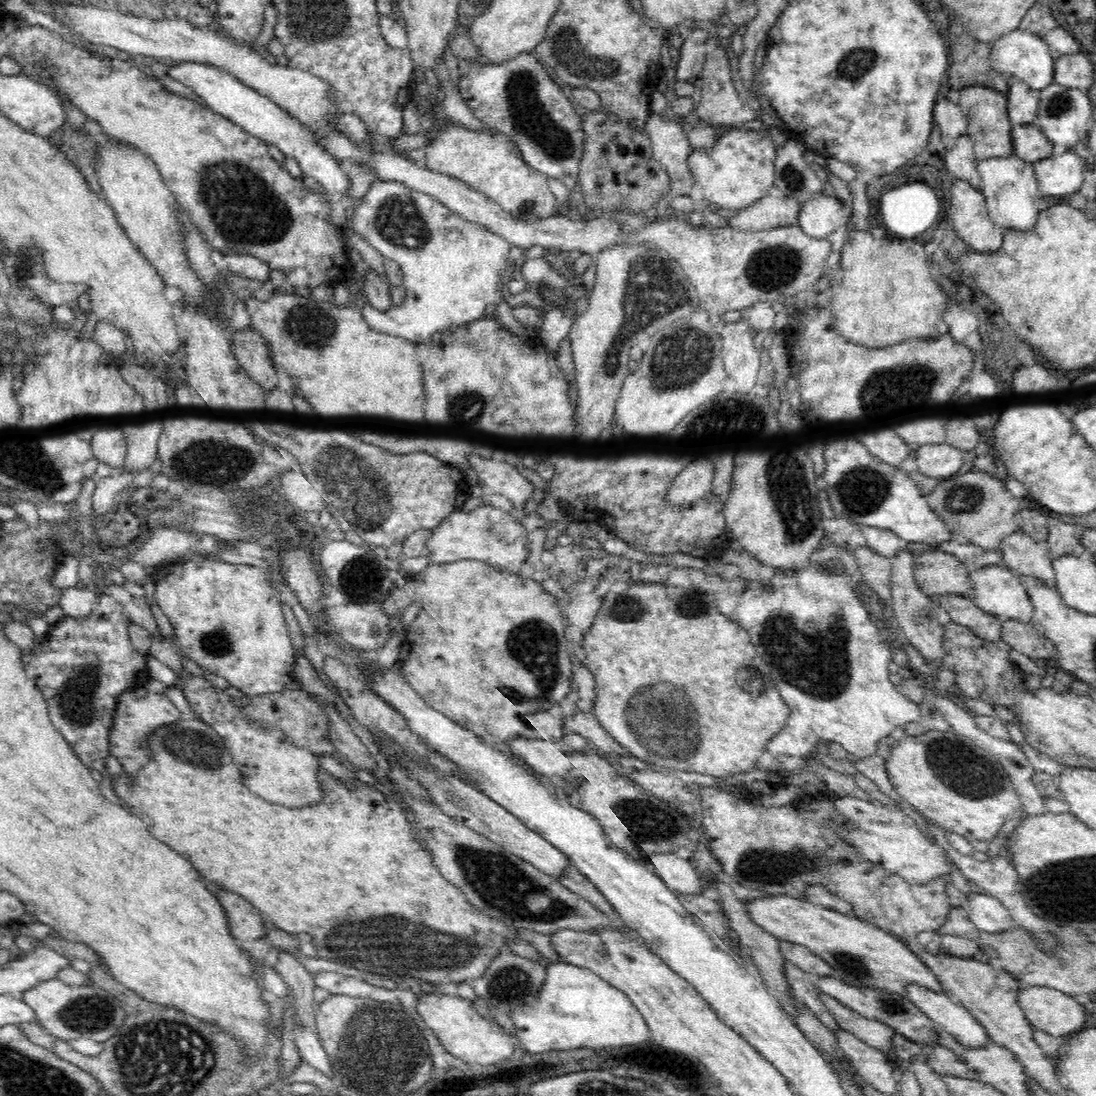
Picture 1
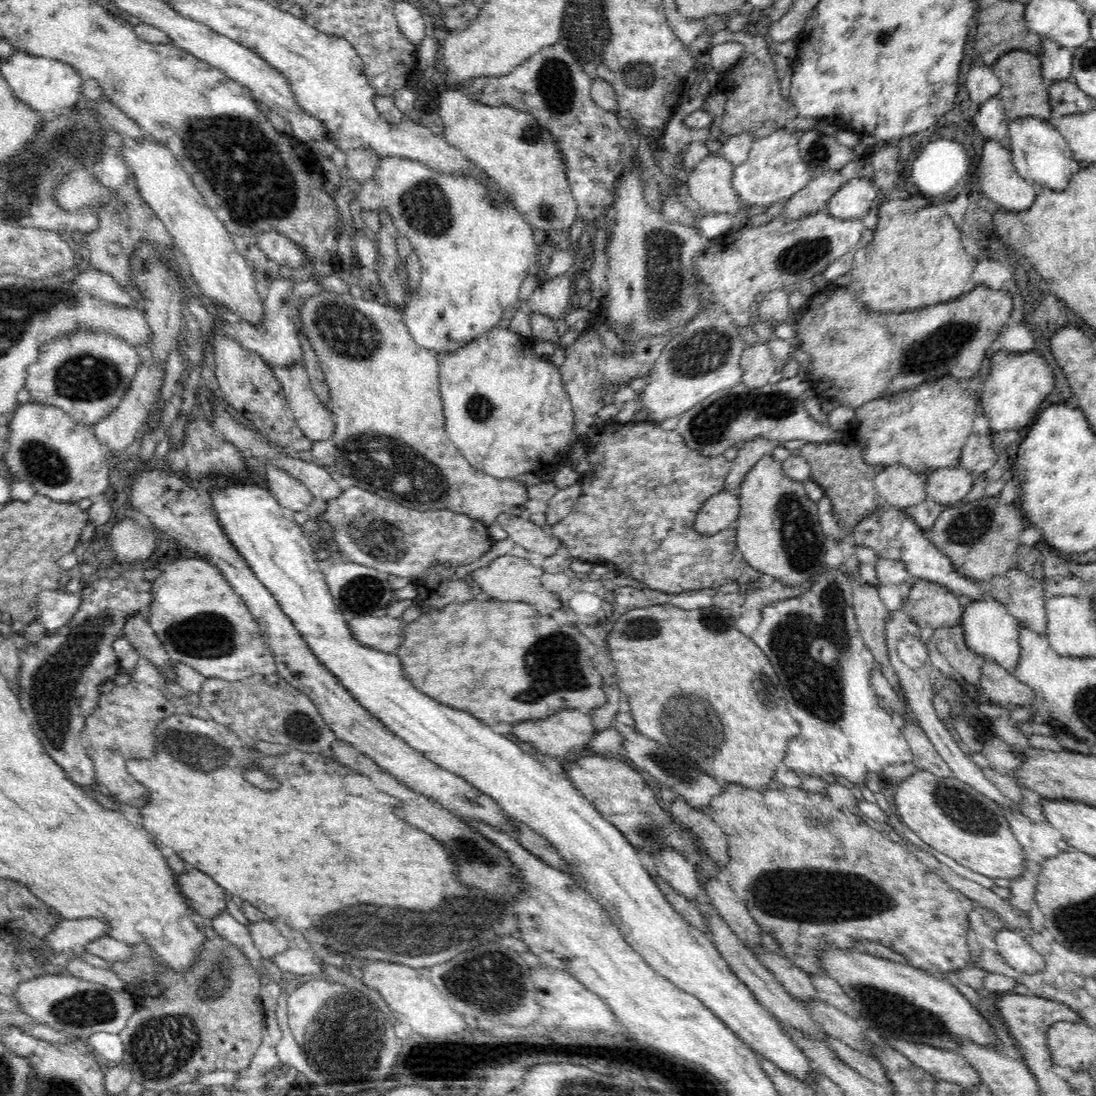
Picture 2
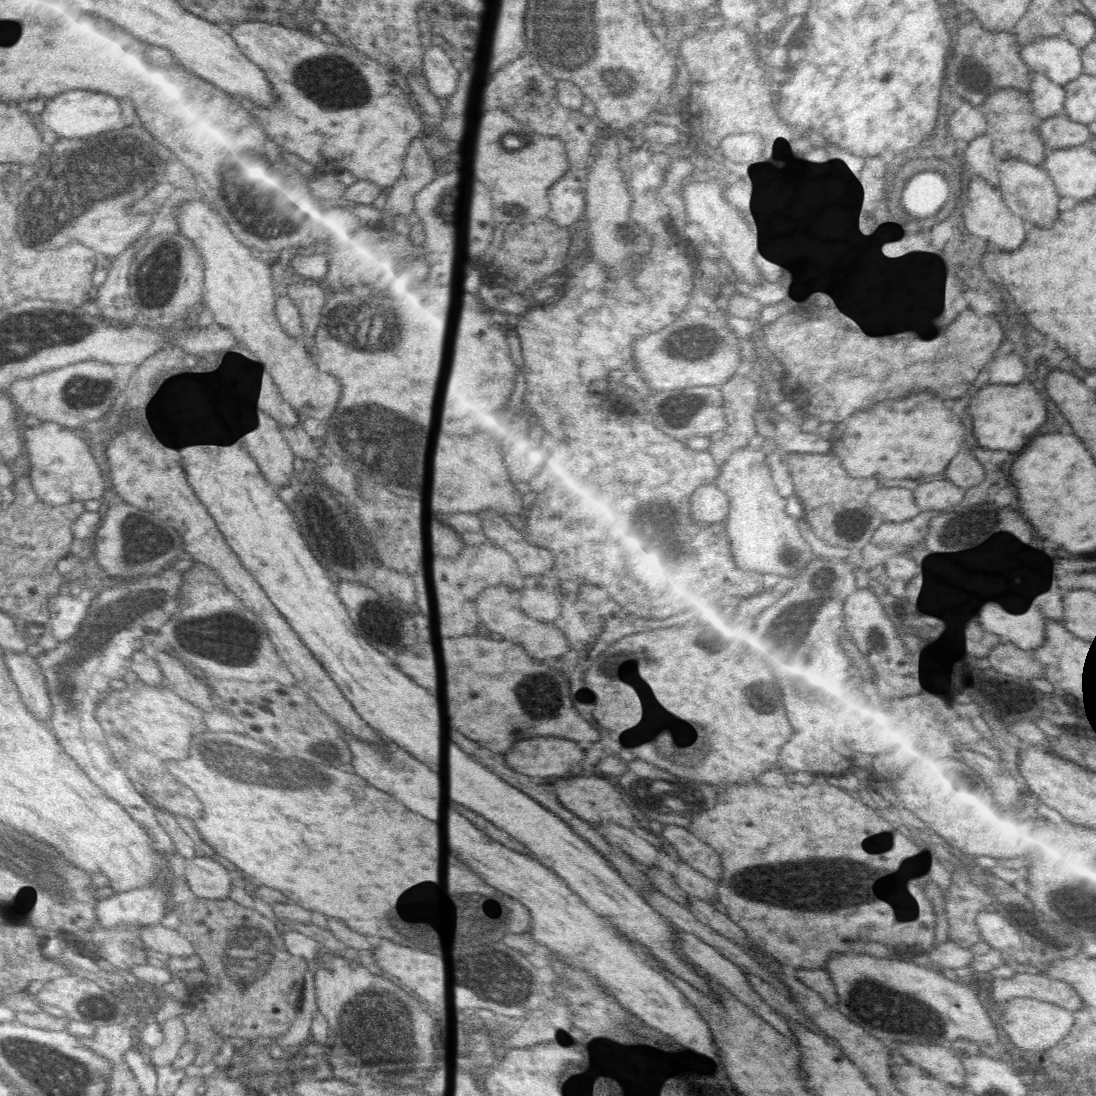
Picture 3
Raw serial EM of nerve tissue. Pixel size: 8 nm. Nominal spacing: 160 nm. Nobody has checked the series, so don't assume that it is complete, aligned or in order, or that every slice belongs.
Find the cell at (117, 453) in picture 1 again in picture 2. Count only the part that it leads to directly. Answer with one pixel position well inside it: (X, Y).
(119, 430)

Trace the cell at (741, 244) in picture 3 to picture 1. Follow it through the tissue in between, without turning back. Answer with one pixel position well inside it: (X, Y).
(670, 146)

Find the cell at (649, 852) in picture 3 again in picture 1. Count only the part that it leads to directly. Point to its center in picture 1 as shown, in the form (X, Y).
(677, 874)

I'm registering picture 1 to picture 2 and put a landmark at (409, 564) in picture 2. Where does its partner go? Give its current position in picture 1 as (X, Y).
(391, 517)

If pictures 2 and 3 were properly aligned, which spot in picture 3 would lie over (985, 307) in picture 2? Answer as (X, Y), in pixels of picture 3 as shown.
(970, 343)

